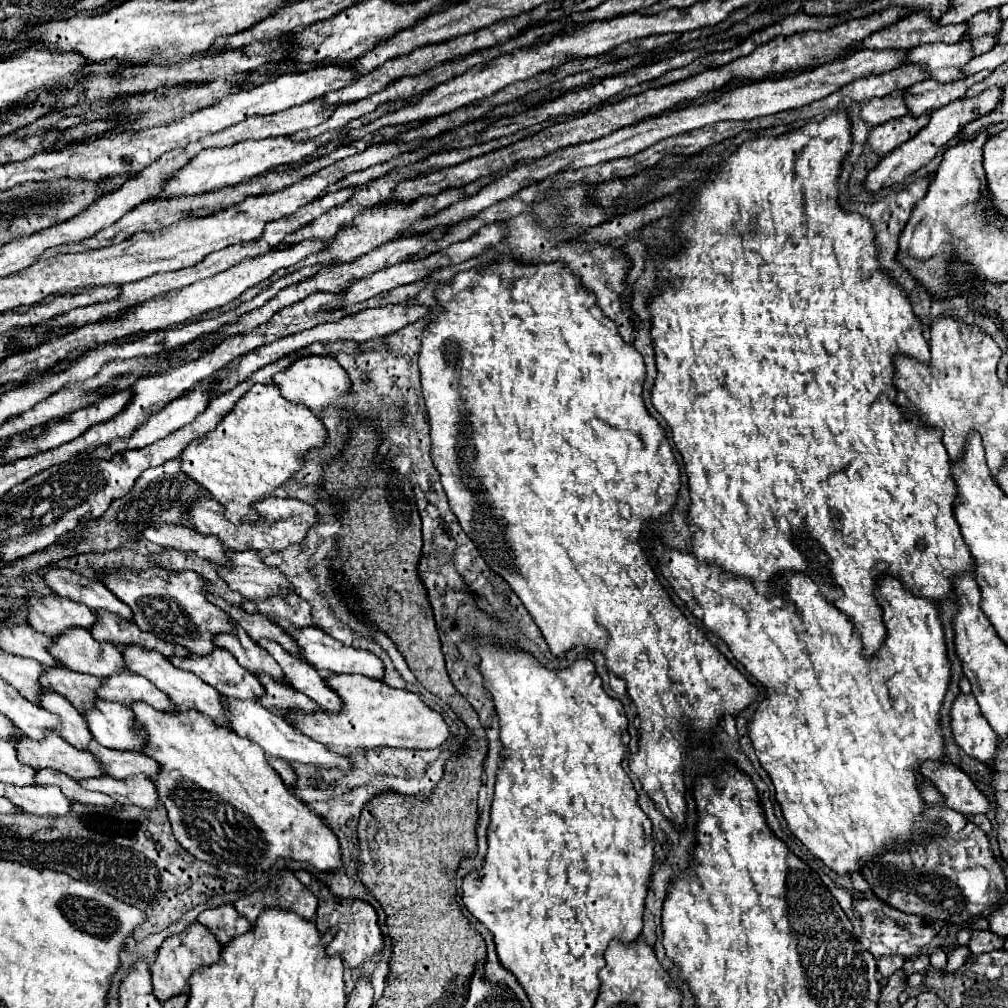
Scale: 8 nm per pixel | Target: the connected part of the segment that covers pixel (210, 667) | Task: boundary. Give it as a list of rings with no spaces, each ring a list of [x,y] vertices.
[[[216,648],[208,656],[196,656],[190,654],[186,658],[176,658],[172,656],[170,662],[182,670],[188,670],[214,686],[220,694],[228,698],[238,698],[238,700],[260,700],[260,696],[266,692],[262,688],[262,682],[246,672],[230,652]]]

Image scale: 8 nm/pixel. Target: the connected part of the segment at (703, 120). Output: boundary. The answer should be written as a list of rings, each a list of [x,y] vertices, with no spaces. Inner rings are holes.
[[[856,50],[848,56],[842,56],[840,60],[836,62],[826,62],[822,66],[816,66],[812,70],[804,70],[796,76],[784,76],[784,78],[768,78],[764,82],[748,82],[748,84],[742,84],[738,88],[732,88],[728,90],[726,94],[722,96],[712,96],[708,100],[704,100],[702,104],[690,104],[688,108],[680,108],[680,110],[674,110],[670,114],[664,114],[664,116],[656,116],[656,118],[646,118],[638,124],[632,124],[632,126],[626,126],[626,128],[620,128],[608,136],[602,136],[598,140],[592,140],[592,142],[582,142],[582,144],[576,144],[576,146],[568,146],[568,148],[562,148],[554,154],[548,154],[540,160],[530,160],[530,162],[522,162],[518,164],[514,170],[510,170],[506,176],[498,178],[498,180],[492,180],[490,184],[486,184],[476,196],[472,198],[466,198],[466,200],[460,200],[458,204],[450,204],[450,208],[414,224],[408,232],[408,234],[422,234],[426,230],[432,230],[434,226],[454,226],[462,220],[468,220],[472,216],[478,216],[484,208],[496,204],[496,202],[502,202],[510,196],[514,196],[516,192],[520,192],[522,188],[530,186],[530,184],[536,184],[536,182],[542,182],[546,178],[550,178],[552,174],[558,174],[558,172],[566,172],[566,170],[578,170],[578,168],[584,168],[584,166],[594,166],[594,164],[602,164],[602,162],[608,162],[608,160],[614,160],[614,158],[624,158],[624,156],[634,156],[642,150],[646,150],[648,146],[664,140],[664,138],[670,138],[670,136],[678,136],[678,134],[684,134],[684,132],[690,132],[690,130],[696,130],[696,128],[704,128],[708,124],[716,124],[720,120],[752,120],[752,118],[758,118],[758,116],[766,116],[766,114],[774,114],[774,112],[782,112],[782,110],[792,110],[792,108],[800,108],[800,106],[806,106],[814,100],[820,100],[836,90],[840,90],[842,86],[850,84],[852,80],[856,78],[864,78],[864,76],[872,76],[872,74],[882,74],[882,72],[888,72],[888,70],[894,70],[898,68],[900,64],[904,64],[904,52],[902,50]]]

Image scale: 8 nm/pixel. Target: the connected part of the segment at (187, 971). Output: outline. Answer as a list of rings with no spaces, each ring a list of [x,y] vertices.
[[[194,922],[190,928],[186,928],[184,932],[166,938],[166,942],[160,946],[156,960],[150,966],[152,972],[152,984],[154,984],[154,996],[160,1002],[166,1002],[174,996],[180,996],[184,992],[188,992],[188,980],[190,976],[204,966],[216,964],[220,958],[220,950],[222,944],[212,936],[212,932],[208,932],[202,924]]]

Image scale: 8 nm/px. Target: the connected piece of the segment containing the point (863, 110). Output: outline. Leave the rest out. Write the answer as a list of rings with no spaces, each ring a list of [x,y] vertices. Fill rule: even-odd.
[[[902,90],[892,92],[884,98],[872,98],[870,102],[860,104],[860,118],[864,122],[872,124],[872,126],[878,126],[882,122],[900,118],[906,112],[908,110],[906,110],[906,104],[904,104],[904,98],[902,98]]]

